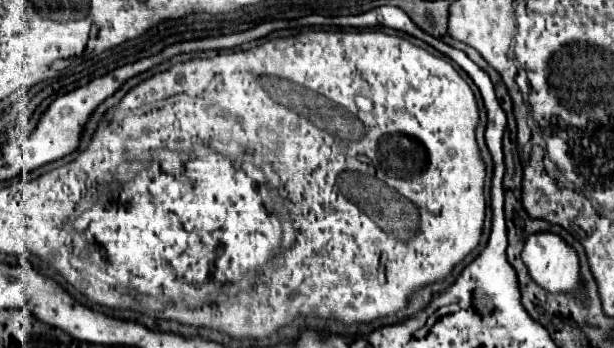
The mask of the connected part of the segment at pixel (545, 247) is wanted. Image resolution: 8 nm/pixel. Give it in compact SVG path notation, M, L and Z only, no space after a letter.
M547 232L547 234L533 234L527 238L525 248L523 248L523 262L529 268L531 278L543 286L549 292L567 292L577 298L585 298L583 294L583 284L579 278L579 258L573 248L569 248L559 236Z

